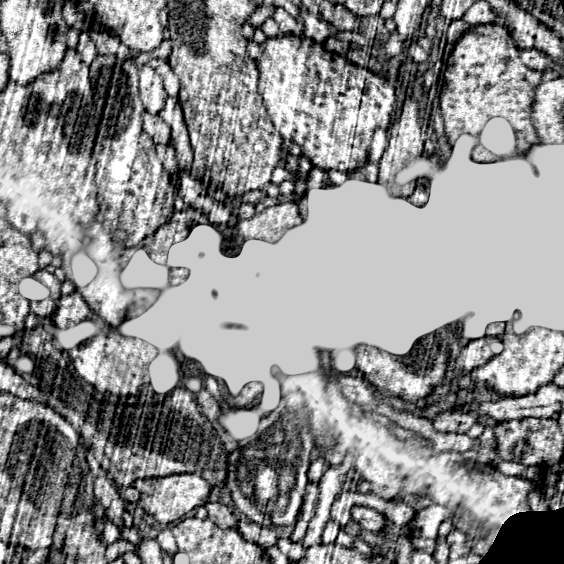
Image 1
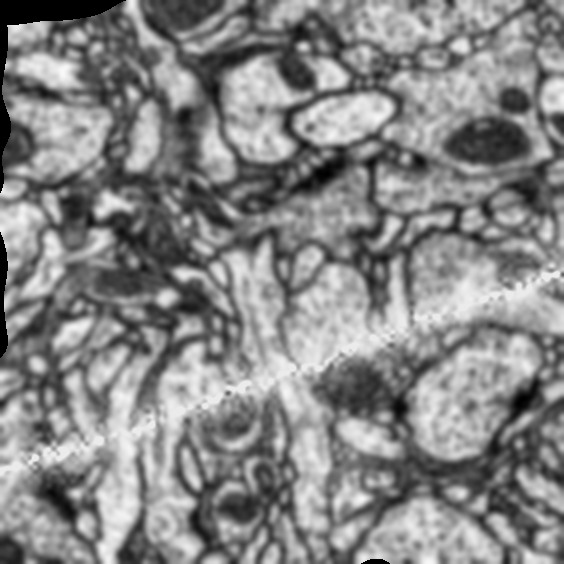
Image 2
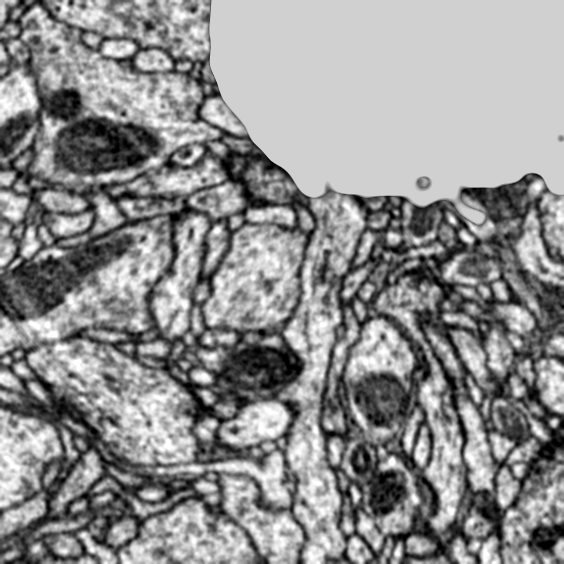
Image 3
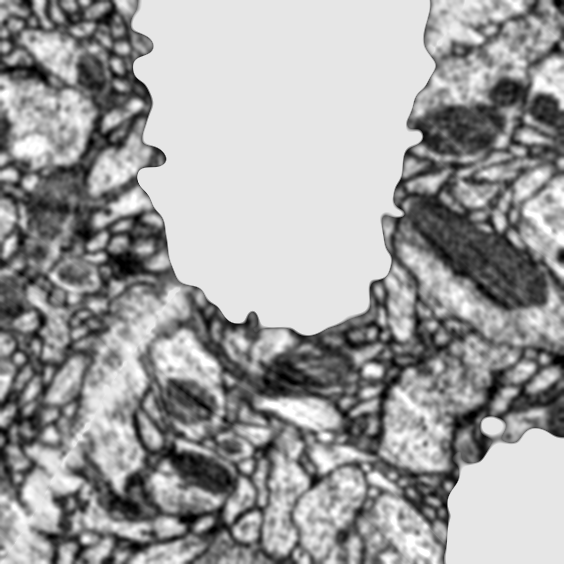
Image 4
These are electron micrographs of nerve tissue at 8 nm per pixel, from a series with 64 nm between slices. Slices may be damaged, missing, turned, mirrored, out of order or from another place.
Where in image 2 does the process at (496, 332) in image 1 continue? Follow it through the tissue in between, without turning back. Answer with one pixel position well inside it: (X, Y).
(207, 459)

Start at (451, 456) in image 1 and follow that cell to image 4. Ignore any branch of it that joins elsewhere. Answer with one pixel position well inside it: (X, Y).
(34, 386)

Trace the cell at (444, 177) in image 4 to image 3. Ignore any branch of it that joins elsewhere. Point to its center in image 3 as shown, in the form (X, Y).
(144, 209)

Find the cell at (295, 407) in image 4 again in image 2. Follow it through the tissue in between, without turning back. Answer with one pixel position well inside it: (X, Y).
(373, 440)

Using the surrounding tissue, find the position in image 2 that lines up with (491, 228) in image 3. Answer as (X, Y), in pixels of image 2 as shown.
(90, 241)

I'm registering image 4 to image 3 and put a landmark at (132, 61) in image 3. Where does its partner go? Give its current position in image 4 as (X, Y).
(457, 49)

